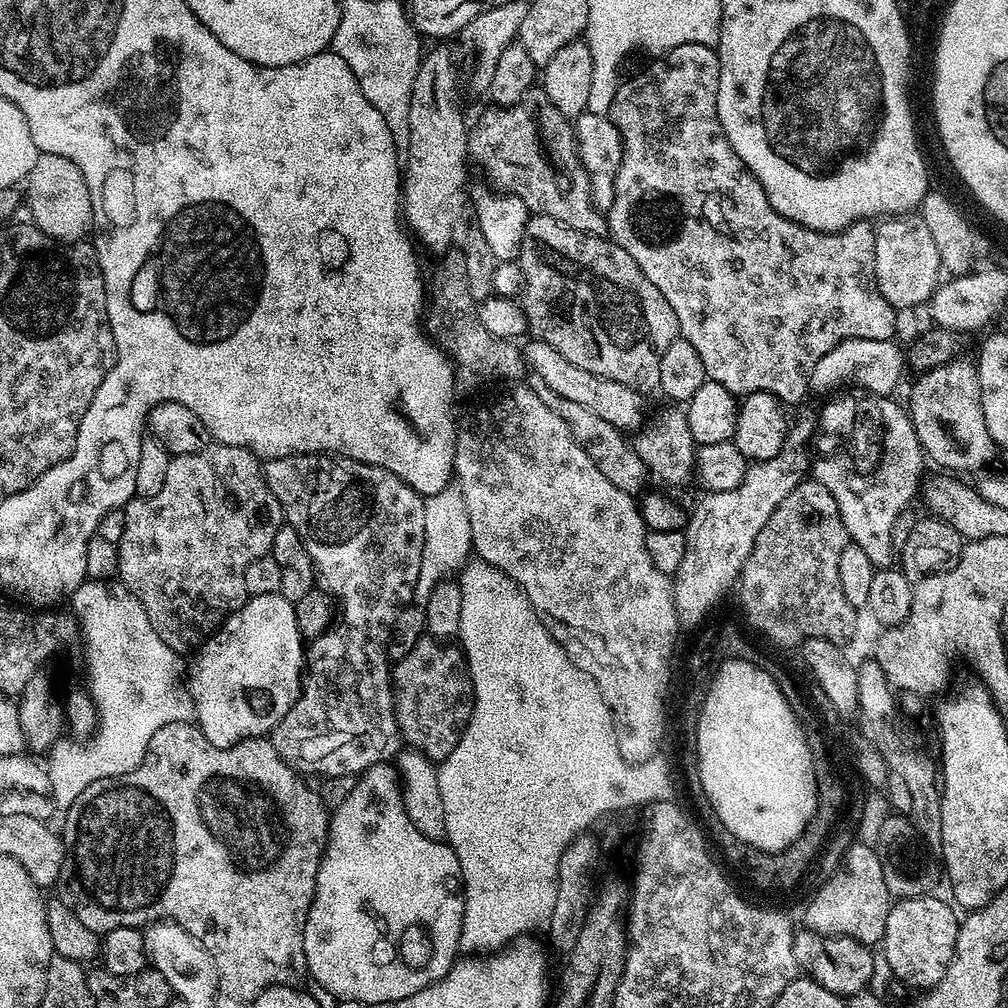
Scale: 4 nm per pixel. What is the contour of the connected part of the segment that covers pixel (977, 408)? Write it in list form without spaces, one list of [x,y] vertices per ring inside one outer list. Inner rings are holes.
[[[957,358],[952,360],[948,364],[939,364],[936,368],[931,368],[930,371],[923,373],[919,377],[920,380],[916,385],[912,388],[912,397],[909,400],[906,400],[906,407],[908,416],[913,422],[914,430],[917,432],[918,442],[921,444],[924,455],[927,457],[929,461],[932,460],[936,464],[941,464],[941,469],[951,470],[956,474],[964,474],[960,472],[976,472],[979,473],[981,470],[987,469],[989,467],[988,464],[992,459],[995,458],[996,452],[998,453],[998,446],[994,442],[994,438],[990,438],[990,430],[986,430],[986,418],[982,418],[982,402],[980,401],[980,383],[978,382],[978,374],[976,373],[976,365],[970,359],[964,360],[965,358]]]

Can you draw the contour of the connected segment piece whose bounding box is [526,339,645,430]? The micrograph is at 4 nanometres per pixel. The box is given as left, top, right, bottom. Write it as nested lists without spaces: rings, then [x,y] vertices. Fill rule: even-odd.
[[[533,339],[531,343],[532,353],[530,351],[527,353],[527,363],[535,375],[542,377],[548,383],[550,390],[562,394],[562,398],[570,398],[570,402],[579,402],[582,406],[586,406],[586,410],[594,410],[598,418],[610,422],[610,426],[615,428],[636,430],[643,425],[640,423],[644,420],[645,397],[635,388],[622,386],[622,382],[614,382],[598,374],[590,374],[590,370],[582,370],[566,362],[566,358],[558,354],[558,350],[554,350],[549,344],[542,343],[541,340]]]

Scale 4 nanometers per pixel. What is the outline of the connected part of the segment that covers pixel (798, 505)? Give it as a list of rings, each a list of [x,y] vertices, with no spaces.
[[[805,478],[800,485],[782,500],[782,506],[770,514],[770,522],[762,526],[750,558],[746,558],[744,569],[740,572],[738,593],[744,616],[765,636],[776,644],[803,645],[812,638],[824,638],[841,646],[856,632],[857,609],[846,602],[842,594],[842,581],[838,579],[838,558],[849,544],[844,519],[840,517],[834,494],[826,490],[817,480]]]

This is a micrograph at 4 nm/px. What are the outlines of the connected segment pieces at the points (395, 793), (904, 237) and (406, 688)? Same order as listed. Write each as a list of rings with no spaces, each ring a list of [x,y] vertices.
[[[385,762],[367,768],[356,782],[357,784],[349,790],[348,797],[334,808],[328,822],[328,845],[324,847],[324,857],[320,860],[314,898],[304,927],[307,975],[316,981],[318,986],[322,986],[336,996],[340,1002],[353,1000],[366,1002],[369,1006],[383,1006],[386,1002],[398,1002],[418,994],[435,980],[441,980],[456,963],[458,953],[461,951],[460,931],[464,921],[464,875],[454,850],[447,842],[426,838],[416,829],[414,822],[410,822],[404,809],[404,793],[400,787],[400,777],[391,763]]]
[[[897,214],[881,219],[875,229],[876,281],[882,298],[897,310],[916,308],[928,302],[941,283],[942,269],[938,246],[934,246],[934,237],[926,222],[918,214]]]
[[[421,638],[412,650],[404,658],[397,661],[392,668],[392,691],[394,693],[394,699],[396,702],[396,721],[400,727],[400,738],[401,741],[411,751],[421,752],[426,759],[433,762],[439,762],[447,758],[450,754],[450,750],[454,750],[454,746],[458,746],[460,736],[464,733],[465,726],[468,725],[468,720],[472,716],[472,701],[474,699],[472,694],[472,679],[468,673],[468,662],[464,658],[463,651],[459,647],[448,648],[452,646],[445,646],[441,641],[434,640],[431,638]]]

